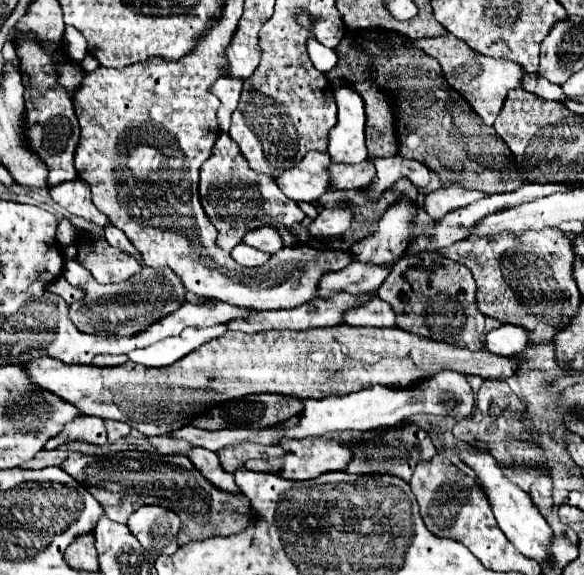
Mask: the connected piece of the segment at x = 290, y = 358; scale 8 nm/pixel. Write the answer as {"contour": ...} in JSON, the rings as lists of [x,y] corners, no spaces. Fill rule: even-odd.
{"contour":[[[340,324],[304,332],[226,332],[222,338],[200,346],[186,358],[164,368],[150,368],[130,360],[120,366],[100,368],[92,364],[64,364],[44,356],[28,362],[26,372],[36,384],[74,404],[86,416],[120,420],[144,436],[160,436],[190,424],[214,404],[248,394],[284,394],[308,400],[344,396],[376,384],[406,390],[440,370],[458,370],[460,374],[480,376],[482,380],[506,380],[524,362],[520,356],[500,358],[486,350],[474,352],[400,328],[352,328]],[[288,372],[292,372],[292,380],[284,380]]]}

